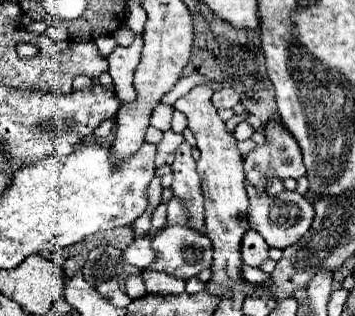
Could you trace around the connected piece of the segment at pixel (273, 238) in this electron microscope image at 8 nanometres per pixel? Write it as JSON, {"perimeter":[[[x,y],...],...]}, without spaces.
{"perimeter":[[[245,181],[247,193],[249,193],[249,225],[251,229],[259,231],[263,235],[263,239],[267,241],[269,247],[277,247],[277,249],[285,249],[289,245],[295,245],[311,227],[315,209],[313,203],[303,197],[297,191],[281,191],[279,195],[271,197],[267,193],[257,193],[247,181]]]}

